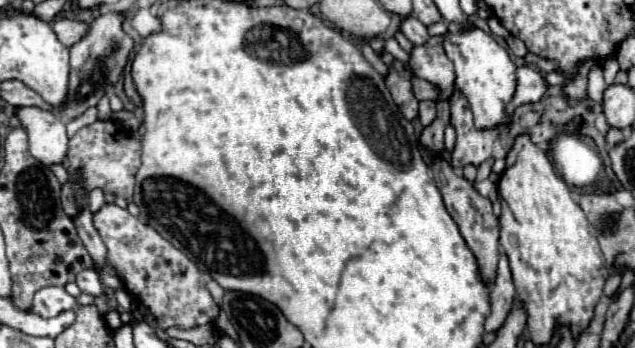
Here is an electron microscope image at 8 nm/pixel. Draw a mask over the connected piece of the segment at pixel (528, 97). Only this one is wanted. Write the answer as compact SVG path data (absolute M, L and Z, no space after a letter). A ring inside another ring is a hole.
M527 65L517 67L515 77L517 77L517 89L515 89L515 95L511 97L511 101L505 107L507 115L511 115L519 105L537 103L547 89L547 83L545 83L543 75L535 69L531 69L531 67L527 67Z

